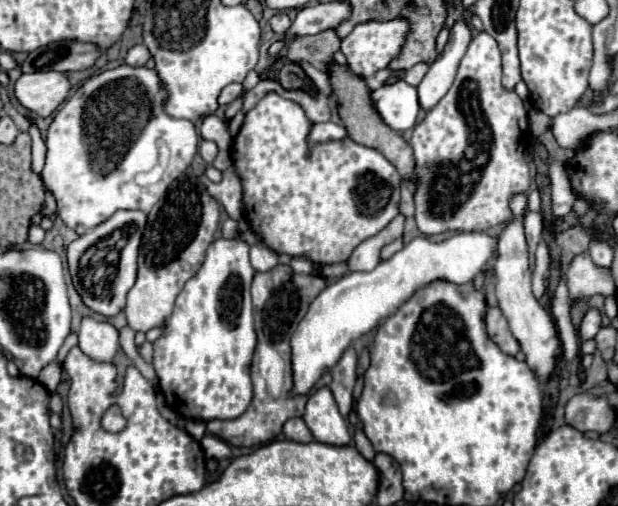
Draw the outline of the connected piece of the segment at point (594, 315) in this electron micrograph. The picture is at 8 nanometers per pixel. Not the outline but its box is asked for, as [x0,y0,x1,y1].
[578,307,602,341]

